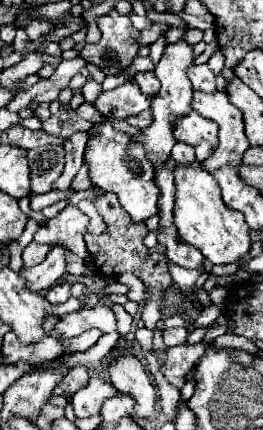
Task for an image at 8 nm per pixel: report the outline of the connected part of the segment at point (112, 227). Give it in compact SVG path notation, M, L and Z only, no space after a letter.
M103 193L91 202L95 205L97 213L103 217L105 225L107 225L107 229L97 237L95 235L85 235L85 243L87 243L87 249L89 249L91 259L93 259L91 263L99 273L103 273L107 277L117 277L121 273L131 271L133 275L137 275L143 281L143 285L147 289L147 301L149 301L149 311L143 311L143 321L145 321L147 329L155 331L155 347L161 351L165 347L165 343L161 339L161 331L157 329L157 321L163 315L165 295L167 295L167 291L171 289L171 283L173 283L173 277L169 273L169 259L165 255L153 255L143 245L143 239L149 233L147 225L145 223L135 223L131 219L131 215L121 207L117 195Z

